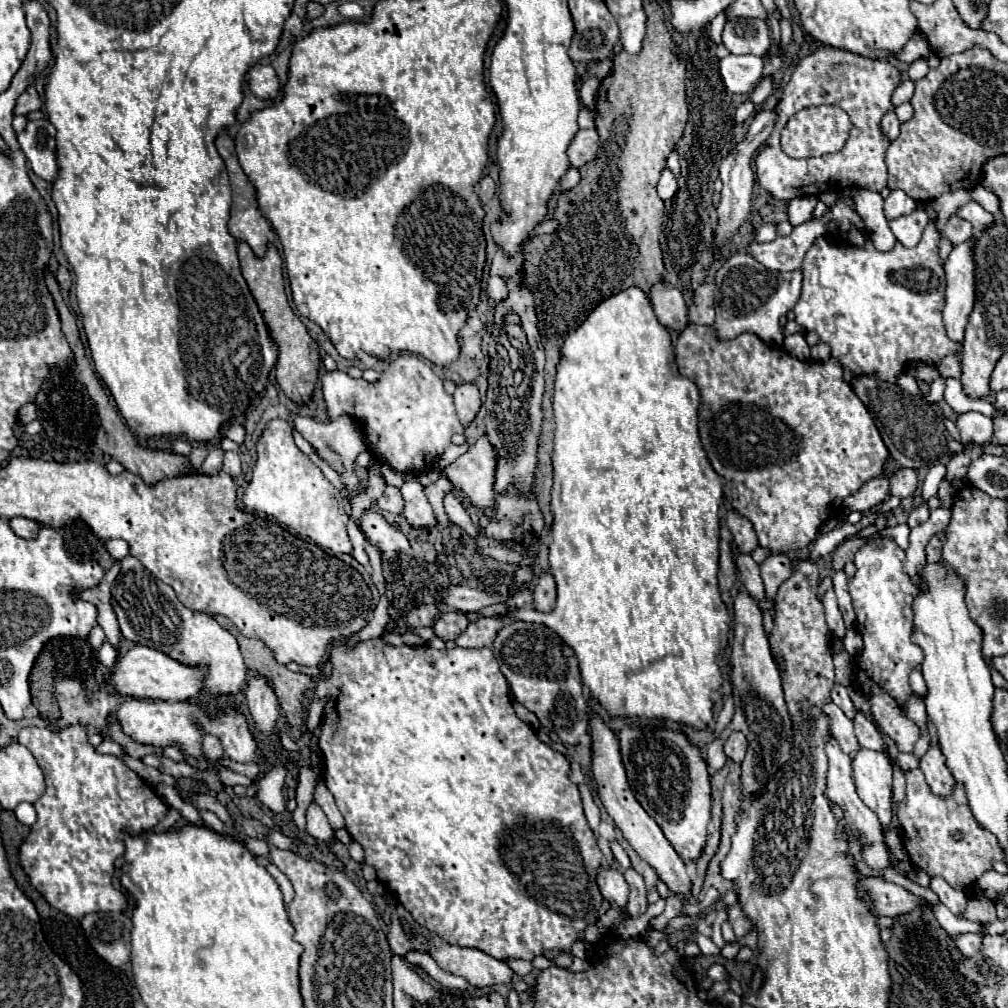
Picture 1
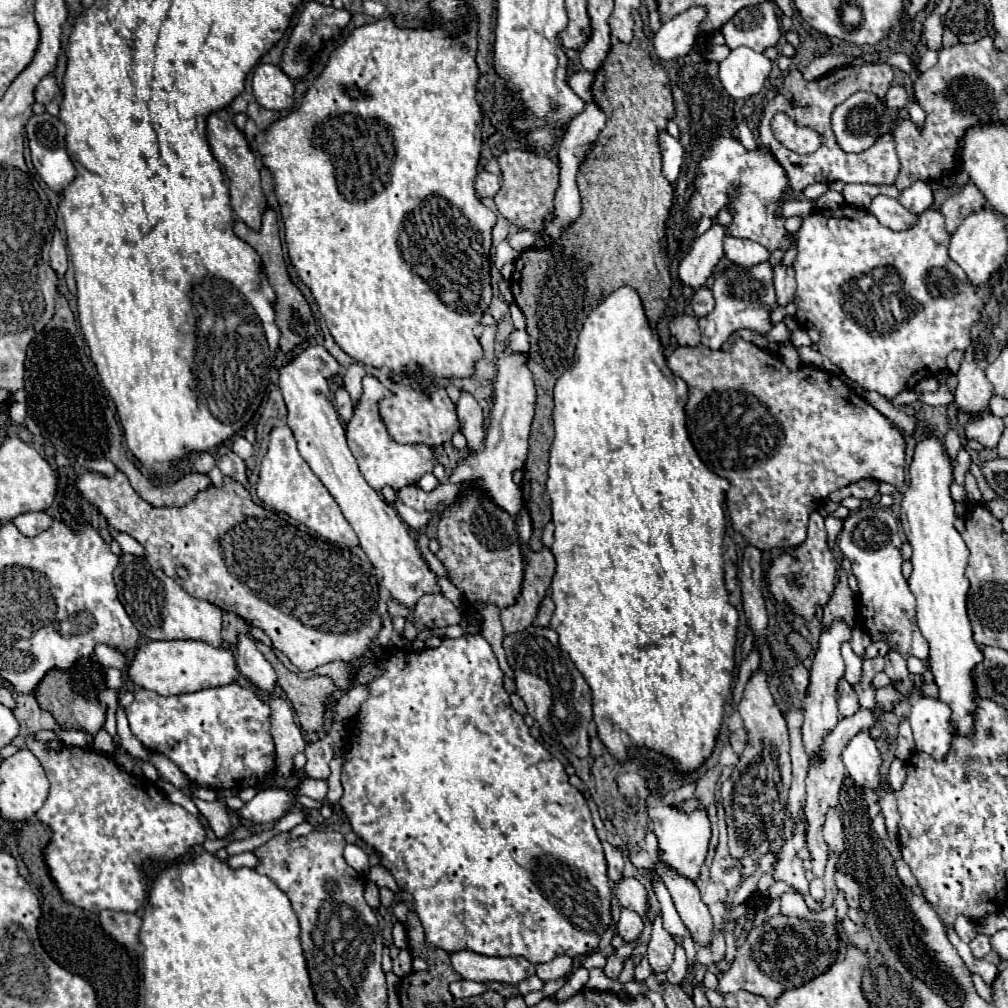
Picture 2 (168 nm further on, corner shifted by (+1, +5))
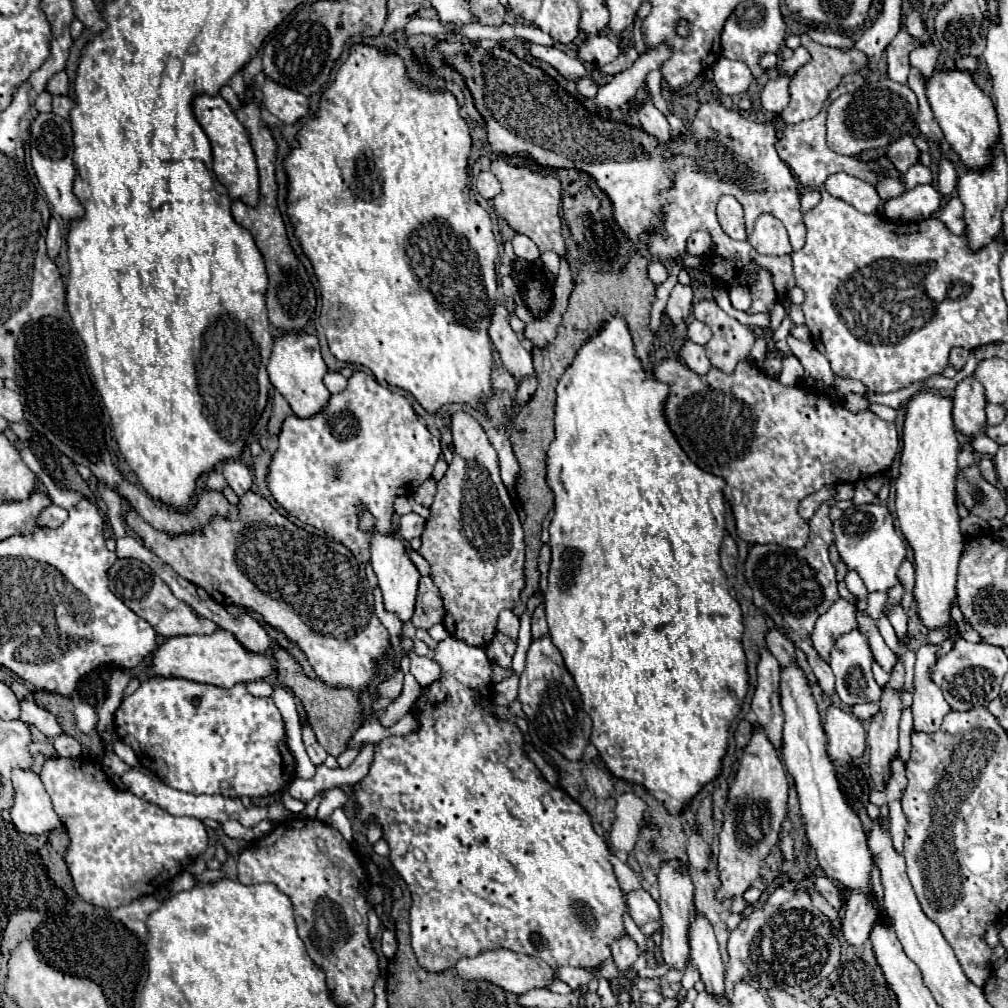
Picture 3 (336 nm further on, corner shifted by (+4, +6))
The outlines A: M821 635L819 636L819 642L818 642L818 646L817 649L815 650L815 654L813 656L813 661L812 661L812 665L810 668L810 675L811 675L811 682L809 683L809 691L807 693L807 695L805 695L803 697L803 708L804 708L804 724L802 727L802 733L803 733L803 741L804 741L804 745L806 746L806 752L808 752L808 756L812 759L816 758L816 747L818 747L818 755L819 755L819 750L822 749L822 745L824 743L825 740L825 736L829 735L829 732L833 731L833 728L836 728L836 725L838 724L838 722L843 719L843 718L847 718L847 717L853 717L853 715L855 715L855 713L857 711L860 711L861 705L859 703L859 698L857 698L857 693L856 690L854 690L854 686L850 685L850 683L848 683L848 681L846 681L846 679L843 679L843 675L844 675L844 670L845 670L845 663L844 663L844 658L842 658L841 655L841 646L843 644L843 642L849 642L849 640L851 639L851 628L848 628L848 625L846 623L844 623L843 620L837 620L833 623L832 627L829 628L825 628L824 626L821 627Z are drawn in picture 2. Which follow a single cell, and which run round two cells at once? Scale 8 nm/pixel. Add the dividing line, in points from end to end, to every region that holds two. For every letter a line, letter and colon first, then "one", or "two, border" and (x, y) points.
A: two, border (842, 678), (836, 686), (836, 705), (843, 717)

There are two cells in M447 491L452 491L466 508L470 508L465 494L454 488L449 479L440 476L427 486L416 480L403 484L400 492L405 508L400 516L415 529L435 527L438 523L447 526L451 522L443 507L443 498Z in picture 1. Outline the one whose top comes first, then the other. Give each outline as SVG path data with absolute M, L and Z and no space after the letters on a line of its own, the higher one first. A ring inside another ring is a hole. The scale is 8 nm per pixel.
M440 476L436 481L424 486L423 492L425 493L429 504L431 504L431 507L433 508L437 521L439 525L444 526L447 526L451 522L451 518L448 517L448 513L446 513L446 510L443 507L443 498L447 491L452 491L457 495L458 499L460 499L461 503L463 503L466 508L470 508L470 502L466 499L465 494L454 488L450 480L445 477Z
M412 480L400 488L405 502L405 508L400 516L415 529L435 527L438 524L433 508L423 492L423 487L421 482Z

